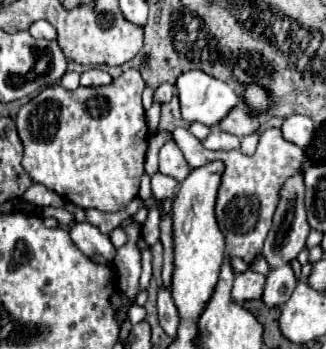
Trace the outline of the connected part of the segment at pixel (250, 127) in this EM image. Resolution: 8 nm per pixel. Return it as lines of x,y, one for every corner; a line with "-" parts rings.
234,107
218,125
216,125
220,131
226,131
226,133
232,133
232,135
248,135
248,133
254,133
258,131
260,123
258,123
258,117
252,117
248,113
246,107

